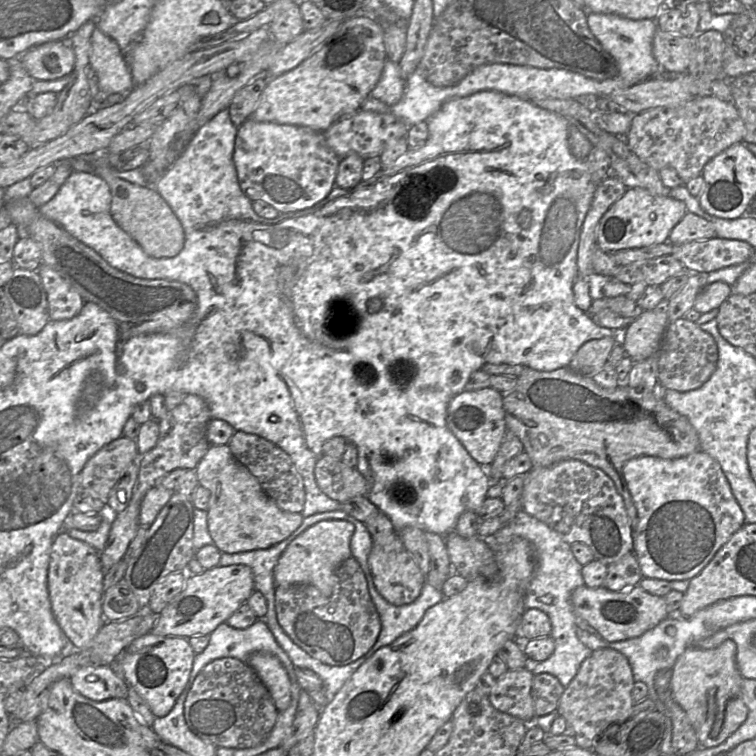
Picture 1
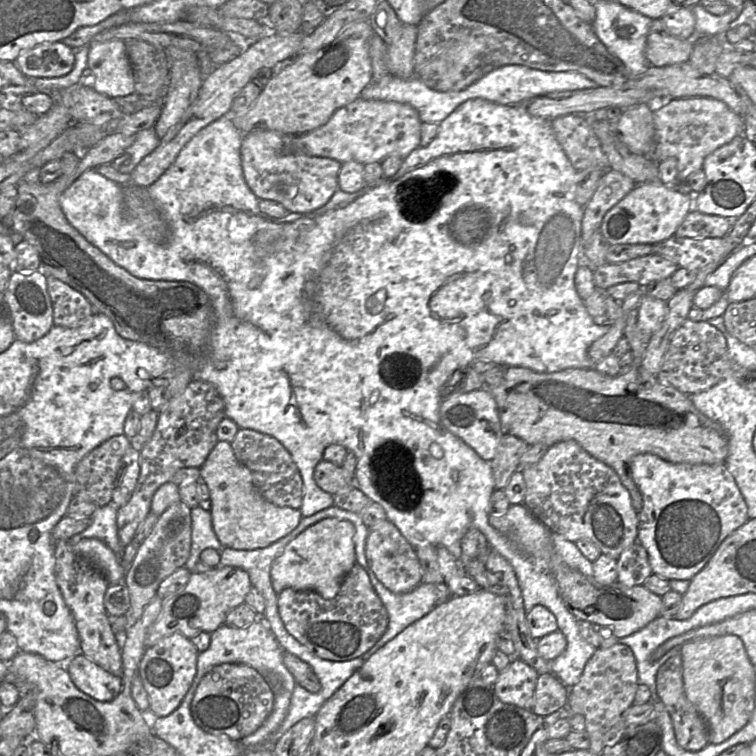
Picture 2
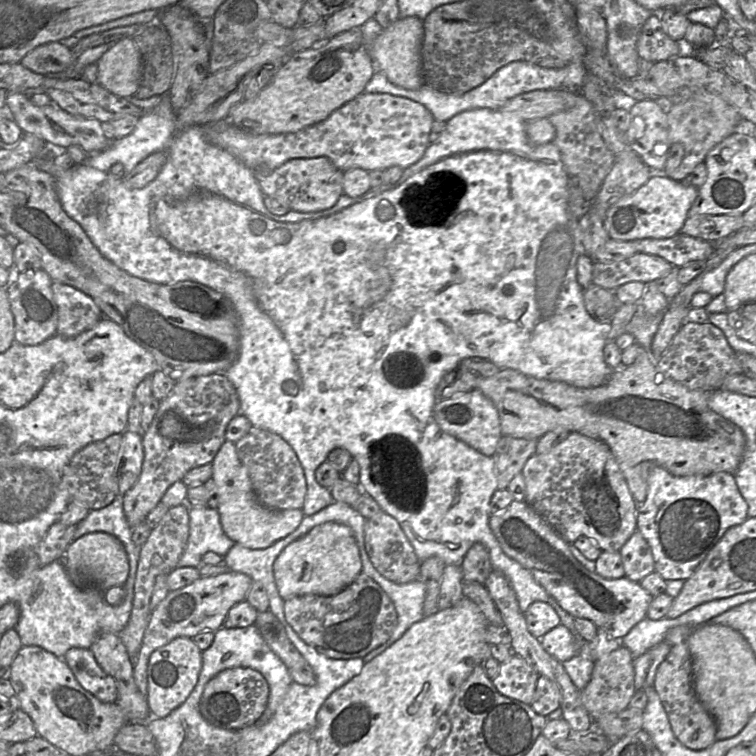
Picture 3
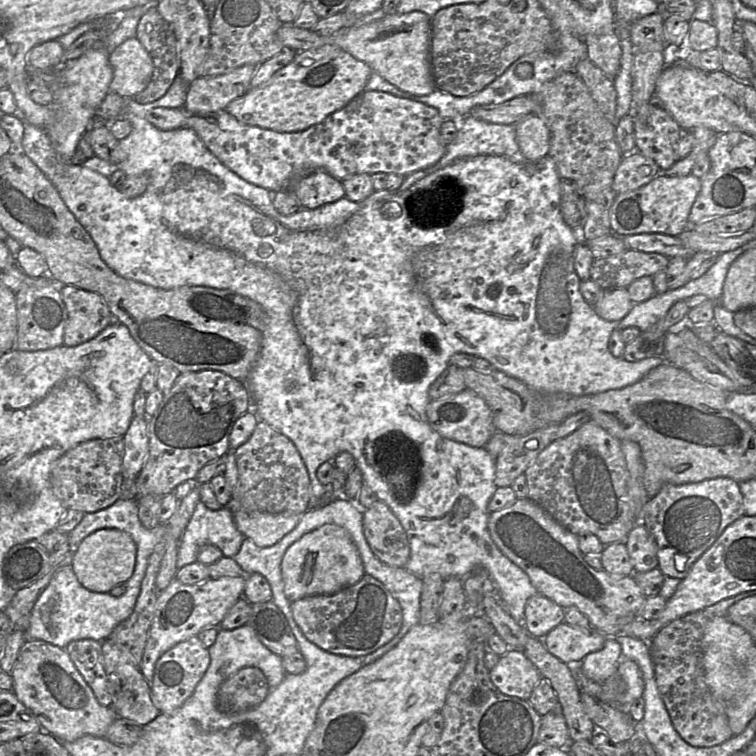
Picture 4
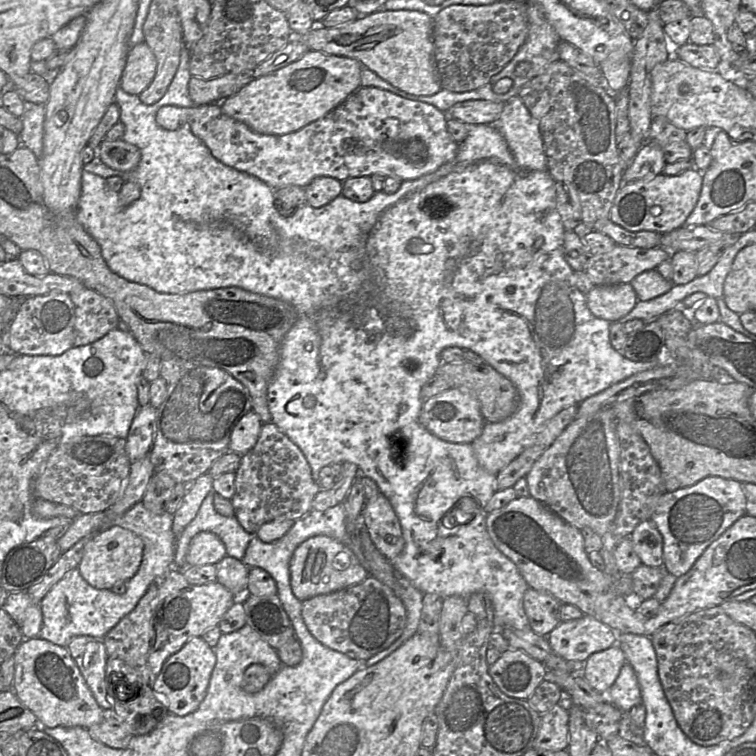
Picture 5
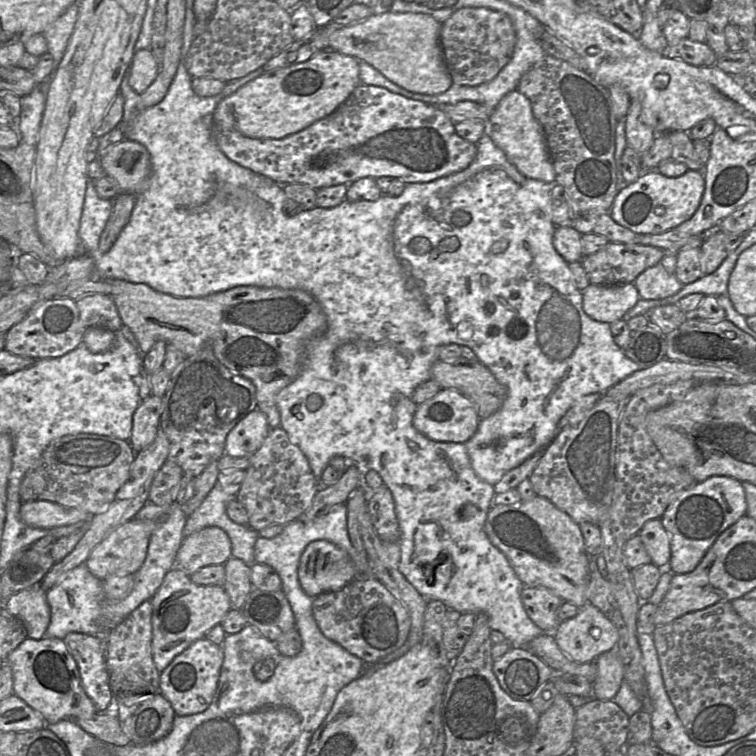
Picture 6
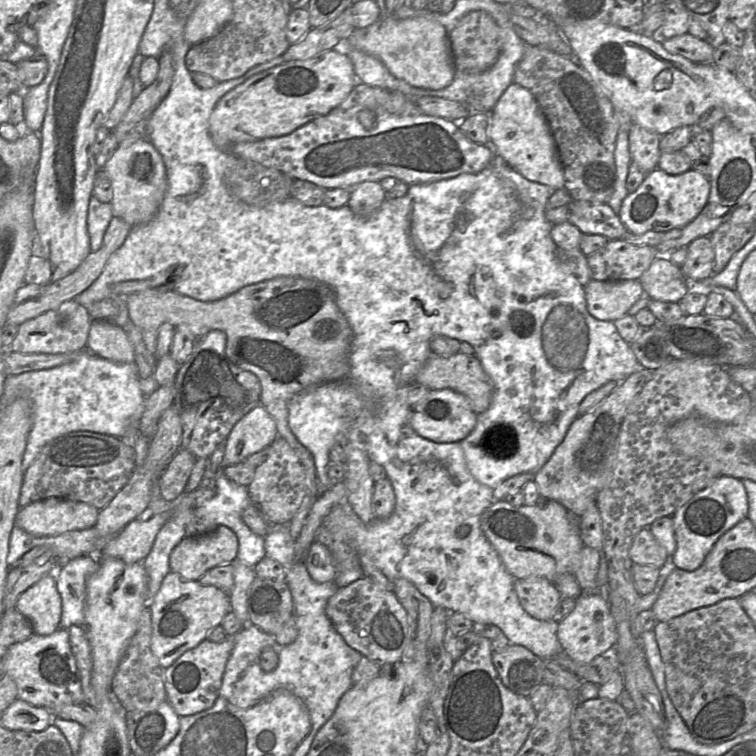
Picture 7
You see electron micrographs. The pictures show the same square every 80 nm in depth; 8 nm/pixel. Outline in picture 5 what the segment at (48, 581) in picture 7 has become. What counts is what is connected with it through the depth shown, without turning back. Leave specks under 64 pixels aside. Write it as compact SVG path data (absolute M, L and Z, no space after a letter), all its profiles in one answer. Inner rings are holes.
M20 591L3 596L2 608L17 623L26 639L39 637L43 623L40 603L35 603L27 593Z

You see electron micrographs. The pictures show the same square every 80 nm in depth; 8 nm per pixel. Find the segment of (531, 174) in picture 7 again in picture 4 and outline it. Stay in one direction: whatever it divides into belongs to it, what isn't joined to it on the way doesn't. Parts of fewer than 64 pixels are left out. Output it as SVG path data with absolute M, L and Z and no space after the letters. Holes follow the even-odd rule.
M529 114L514 126L517 143L524 157L537 161L548 155L550 132L543 119L537 114Z

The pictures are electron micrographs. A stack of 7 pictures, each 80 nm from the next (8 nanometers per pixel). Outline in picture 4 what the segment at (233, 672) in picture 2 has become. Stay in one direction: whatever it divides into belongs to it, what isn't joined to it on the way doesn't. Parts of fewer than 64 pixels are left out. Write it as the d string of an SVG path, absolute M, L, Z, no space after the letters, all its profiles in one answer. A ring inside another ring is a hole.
M245 667L226 679L217 692L217 707L234 714L256 707L270 689L264 673L256 667Z

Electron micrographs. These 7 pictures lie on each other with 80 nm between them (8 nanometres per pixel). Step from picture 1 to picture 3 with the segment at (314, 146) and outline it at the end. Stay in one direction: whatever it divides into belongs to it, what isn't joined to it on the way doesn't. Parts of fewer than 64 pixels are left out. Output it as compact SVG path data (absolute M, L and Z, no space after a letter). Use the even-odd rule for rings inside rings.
M326 157L292 159L274 170L252 172L266 198L276 199L295 212L326 210L334 206L343 194L343 171Z

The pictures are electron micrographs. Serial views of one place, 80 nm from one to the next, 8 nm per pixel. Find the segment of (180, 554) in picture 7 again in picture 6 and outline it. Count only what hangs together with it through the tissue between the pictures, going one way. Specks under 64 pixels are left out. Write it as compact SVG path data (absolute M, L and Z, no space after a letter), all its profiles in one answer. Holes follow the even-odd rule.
M209 526L183 539L176 566L190 576L205 566L225 564L231 557L232 544L228 534L217 526Z

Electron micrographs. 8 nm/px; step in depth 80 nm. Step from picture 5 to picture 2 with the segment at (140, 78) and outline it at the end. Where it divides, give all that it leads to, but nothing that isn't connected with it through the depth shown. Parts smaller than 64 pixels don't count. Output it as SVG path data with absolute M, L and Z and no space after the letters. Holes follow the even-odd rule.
M123 40L91 41L88 45L88 67L95 76L94 89L110 98L127 96L135 93L133 69L126 53Z

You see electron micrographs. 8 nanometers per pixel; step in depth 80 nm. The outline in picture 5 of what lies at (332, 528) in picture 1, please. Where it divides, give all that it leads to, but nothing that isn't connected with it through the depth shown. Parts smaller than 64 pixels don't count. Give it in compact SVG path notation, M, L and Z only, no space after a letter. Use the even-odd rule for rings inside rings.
M325 535L313 536L302 542L290 561L291 589L300 601L350 587L368 576L369 572L348 546Z

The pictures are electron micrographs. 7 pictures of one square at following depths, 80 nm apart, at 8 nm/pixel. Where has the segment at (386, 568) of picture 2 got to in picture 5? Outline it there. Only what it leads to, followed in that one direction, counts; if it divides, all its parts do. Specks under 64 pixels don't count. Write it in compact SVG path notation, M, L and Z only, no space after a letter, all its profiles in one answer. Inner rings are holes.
M383 494L366 500L362 511L362 527L366 529L379 552L388 560L403 551L405 539L399 519L390 501Z

